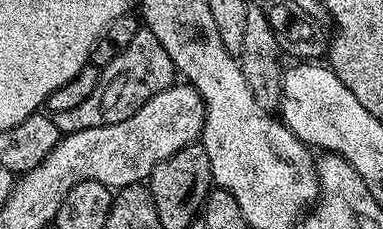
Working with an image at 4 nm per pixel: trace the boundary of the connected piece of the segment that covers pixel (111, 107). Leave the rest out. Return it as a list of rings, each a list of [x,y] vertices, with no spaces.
[[[146,28],[134,32],[134,40],[126,44],[110,60],[110,64],[100,71],[98,88],[78,108],[70,108],[70,112],[58,112],[54,115],[56,126],[61,135],[82,132],[86,128],[102,128],[106,124],[118,124],[118,120],[126,120],[126,116],[134,116],[146,100],[158,96],[166,87],[177,81],[176,65],[166,56],[166,48],[162,48],[154,32]]]

